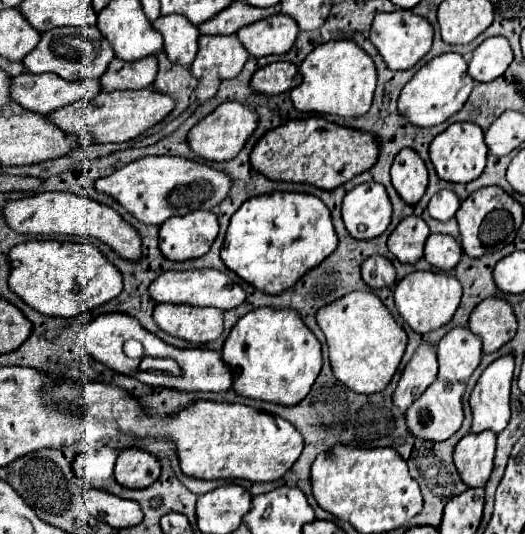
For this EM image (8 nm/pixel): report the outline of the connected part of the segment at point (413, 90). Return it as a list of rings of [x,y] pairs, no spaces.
[[[441,54],[421,66],[399,94],[399,112],[413,126],[431,128],[459,112],[473,90],[473,78],[467,74],[467,62],[459,54]]]

